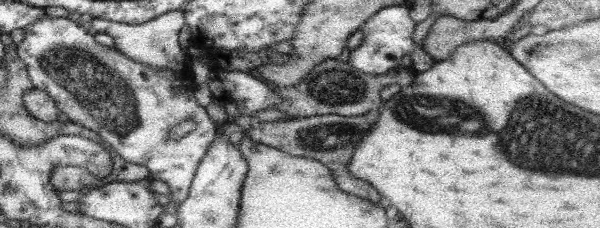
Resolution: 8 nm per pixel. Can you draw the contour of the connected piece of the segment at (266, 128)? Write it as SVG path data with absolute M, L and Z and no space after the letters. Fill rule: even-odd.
M315 115L311 117L286 118L277 121L253 121L251 127L243 135L255 143L275 148L276 150L287 152L287 154L297 157L304 157L310 160L318 161L331 172L333 182L337 188L348 194L359 196L369 202L379 203L379 194L373 189L373 186L357 179L349 174L347 163L349 157L353 155L355 145L363 135L369 133L373 127L372 120L366 119L366 115L357 116L337 116L337 115Z

